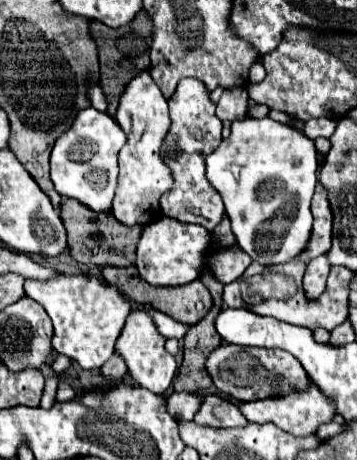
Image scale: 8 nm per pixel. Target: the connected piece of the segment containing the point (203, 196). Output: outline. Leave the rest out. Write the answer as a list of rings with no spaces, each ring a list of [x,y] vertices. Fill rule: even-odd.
[[[183,79],[177,91],[169,99],[171,129],[163,141],[161,157],[173,171],[173,187],[161,197],[161,211],[181,223],[193,223],[205,227],[209,233],[225,215],[219,193],[205,179],[205,157],[213,153],[221,143],[221,121],[215,119],[215,105],[209,101],[209,91],[197,79]]]

